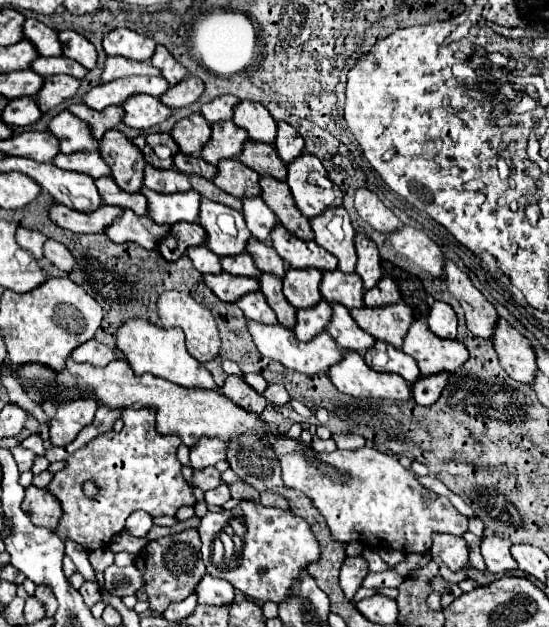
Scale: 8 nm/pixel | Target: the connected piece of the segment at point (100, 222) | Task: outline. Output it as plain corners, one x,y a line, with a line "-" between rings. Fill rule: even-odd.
55,204
51,208
53,222
57,226
77,232
77,234
93,234
93,232
103,234
107,230
107,226
111,226
117,218
121,218
121,214
123,214
123,210
119,206
107,206
107,204
103,204
101,208
97,208
95,212
89,212
89,214
77,212
77,210
61,206
61,204

